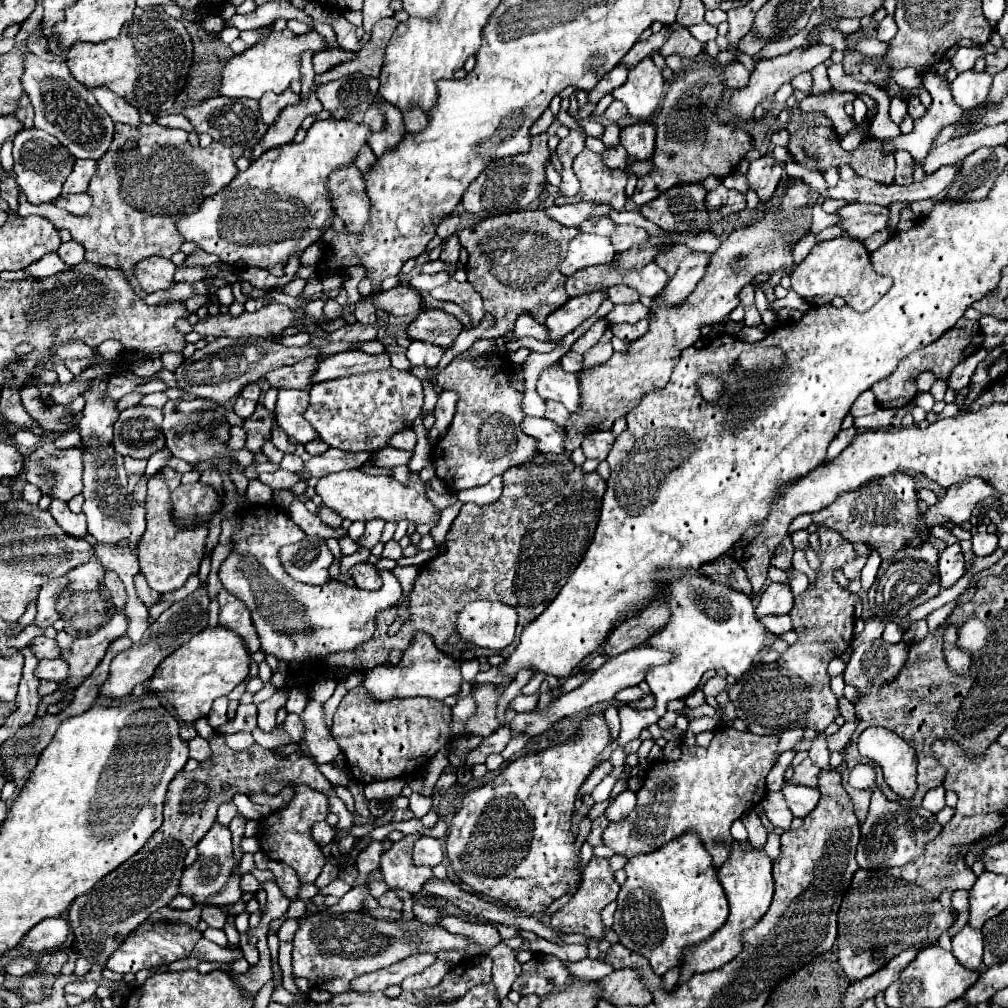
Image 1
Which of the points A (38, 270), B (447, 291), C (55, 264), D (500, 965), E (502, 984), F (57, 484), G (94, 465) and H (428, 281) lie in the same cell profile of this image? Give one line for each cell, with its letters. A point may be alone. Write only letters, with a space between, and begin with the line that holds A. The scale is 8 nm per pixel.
A C
B
D E
F
G
H

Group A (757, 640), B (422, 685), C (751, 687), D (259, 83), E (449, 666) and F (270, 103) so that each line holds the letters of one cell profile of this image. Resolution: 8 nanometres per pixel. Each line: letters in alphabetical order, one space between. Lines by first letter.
A
B E
C
D
F

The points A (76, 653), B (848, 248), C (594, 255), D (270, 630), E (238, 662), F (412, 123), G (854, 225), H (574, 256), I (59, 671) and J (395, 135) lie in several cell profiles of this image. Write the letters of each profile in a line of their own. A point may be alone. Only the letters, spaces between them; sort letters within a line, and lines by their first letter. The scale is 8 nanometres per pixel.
A
B
C H
D
E
F
G
I
J

